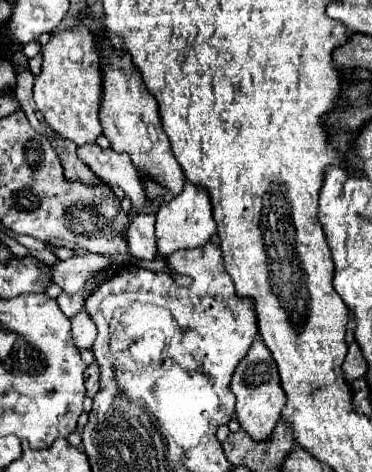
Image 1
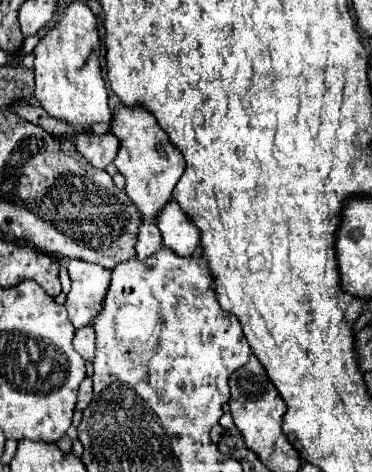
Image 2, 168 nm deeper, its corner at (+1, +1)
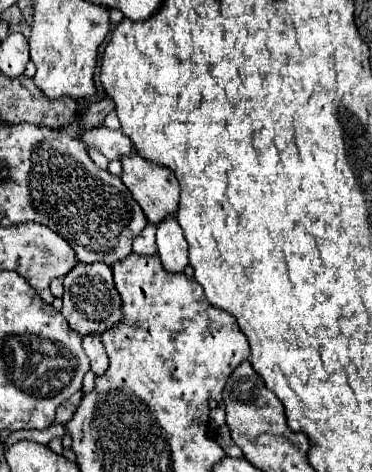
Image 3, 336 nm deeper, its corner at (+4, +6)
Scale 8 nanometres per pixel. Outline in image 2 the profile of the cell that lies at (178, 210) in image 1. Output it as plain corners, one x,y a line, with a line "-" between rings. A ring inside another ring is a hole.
169,202
157,216
159,230
163,236
163,246
173,250
177,256
191,256
199,242
199,230
181,212
177,202

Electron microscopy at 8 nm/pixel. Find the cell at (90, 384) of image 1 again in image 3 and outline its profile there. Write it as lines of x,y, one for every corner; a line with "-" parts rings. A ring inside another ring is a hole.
80,389
80,391
76,391
68,401
64,401
64,403
56,409
56,421
54,421
54,423
66,425
66,423
70,421
70,417
76,413
76,409
78,409
78,405
80,405
80,401
82,401
82,395
84,395
84,391

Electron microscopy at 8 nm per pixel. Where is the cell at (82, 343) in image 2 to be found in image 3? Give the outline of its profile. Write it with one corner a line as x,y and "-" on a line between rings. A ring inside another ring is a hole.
84,335
82,337
82,347
90,359
90,369
96,375
102,375
108,365
108,357
104,351
104,345
100,343
100,335

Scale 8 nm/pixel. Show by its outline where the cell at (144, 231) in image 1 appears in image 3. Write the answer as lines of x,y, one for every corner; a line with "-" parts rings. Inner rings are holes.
148,223
142,233
134,239
134,253
138,255
154,255
156,253
156,225

